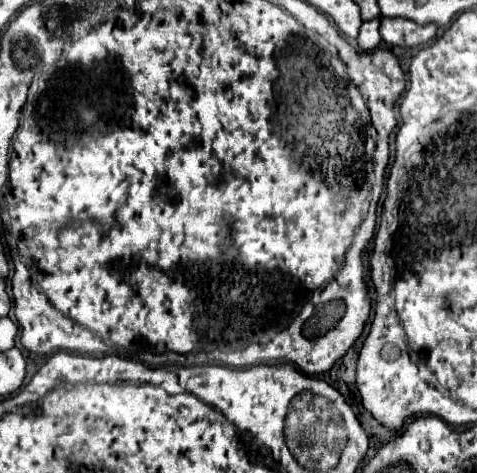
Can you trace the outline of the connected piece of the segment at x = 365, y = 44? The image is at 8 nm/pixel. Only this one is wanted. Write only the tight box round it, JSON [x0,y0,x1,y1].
[357,18,381,50]

